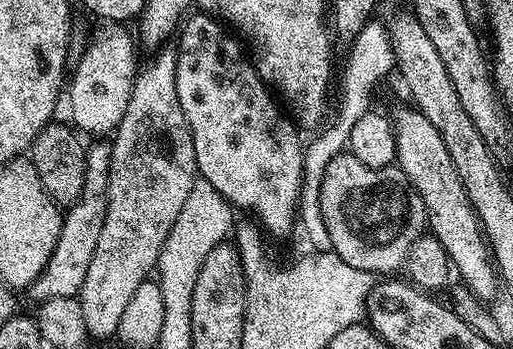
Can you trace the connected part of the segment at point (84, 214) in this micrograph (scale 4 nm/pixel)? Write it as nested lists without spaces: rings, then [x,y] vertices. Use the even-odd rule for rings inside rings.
[[[98,138],[94,145],[85,149],[86,169],[84,170],[83,189],[74,204],[65,209],[60,238],[56,238],[56,250],[52,250],[52,258],[48,258],[48,266],[40,270],[40,278],[32,282],[28,295],[34,302],[50,298],[77,297],[84,286],[84,278],[88,275],[88,265],[92,263],[92,253],[96,250],[96,238],[100,238],[100,230],[104,230],[104,214],[108,198],[108,178],[110,177],[110,144]]]

